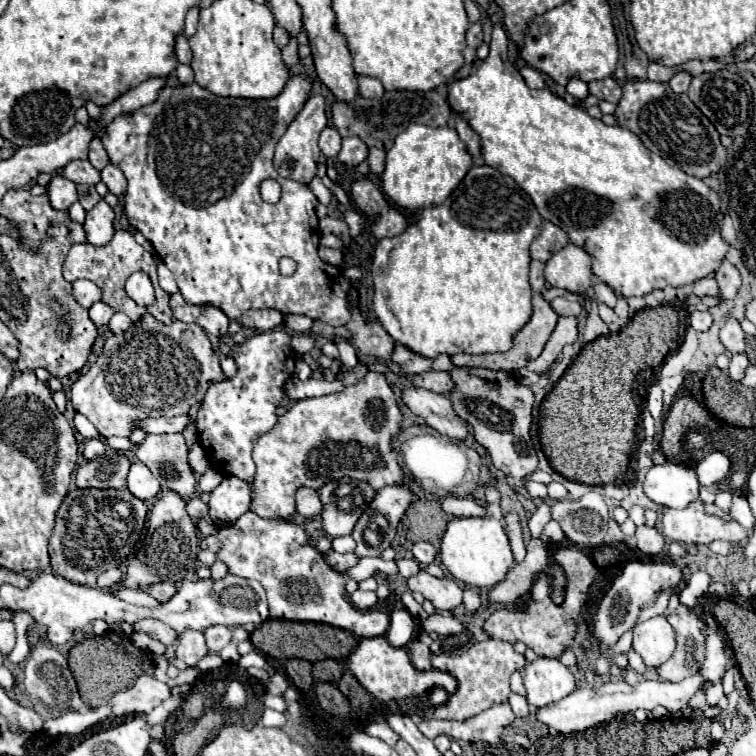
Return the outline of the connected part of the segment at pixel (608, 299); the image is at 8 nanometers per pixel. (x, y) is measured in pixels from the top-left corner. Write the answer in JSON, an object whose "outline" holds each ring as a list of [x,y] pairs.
{"outline":[[[596,282],[596,284],[594,284],[594,294],[596,294],[598,302],[604,302],[604,304],[610,306],[610,308],[616,306],[618,296],[614,294],[614,290],[612,290],[608,284],[604,284],[604,282]]]}

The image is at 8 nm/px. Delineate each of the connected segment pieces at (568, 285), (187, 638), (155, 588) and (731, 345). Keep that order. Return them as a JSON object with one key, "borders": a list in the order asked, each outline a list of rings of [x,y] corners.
{"borders":[[[[570,242],[546,262],[544,278],[554,288],[564,288],[574,294],[584,294],[592,284],[590,256],[580,246]]],[[[186,630],[178,642],[176,656],[186,662],[186,666],[196,666],[208,654],[204,634],[198,630]]],[[[158,582],[158,584],[148,586],[146,592],[148,592],[152,598],[156,598],[158,602],[166,602],[166,600],[170,600],[170,598],[174,596],[176,584],[174,584],[174,582]]],[[[728,318],[726,320],[726,324],[722,326],[722,330],[720,330],[720,340],[722,340],[722,344],[728,348],[728,352],[732,352],[732,354],[736,354],[736,352],[744,352],[746,350],[746,334],[742,332],[742,328],[740,328],[740,322],[736,320],[736,318]]]]}

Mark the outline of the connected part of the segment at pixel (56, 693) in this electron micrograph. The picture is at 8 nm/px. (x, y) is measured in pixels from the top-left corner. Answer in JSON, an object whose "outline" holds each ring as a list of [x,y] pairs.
{"outline":[[[36,644],[30,650],[28,660],[24,662],[24,684],[30,696],[40,698],[44,704],[58,708],[60,712],[68,712],[68,710],[78,710],[82,700],[74,682],[74,676],[68,668],[66,658],[54,648],[54,646],[46,646],[46,644]]]}

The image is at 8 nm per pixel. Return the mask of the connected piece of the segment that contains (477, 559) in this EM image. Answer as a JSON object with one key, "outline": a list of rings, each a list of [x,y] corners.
{"outline":[[[488,504],[488,518],[454,518],[442,538],[440,560],[446,570],[462,584],[472,588],[492,588],[500,584],[508,570],[514,566],[514,556],[508,544],[508,536],[500,522],[500,506]]]}

